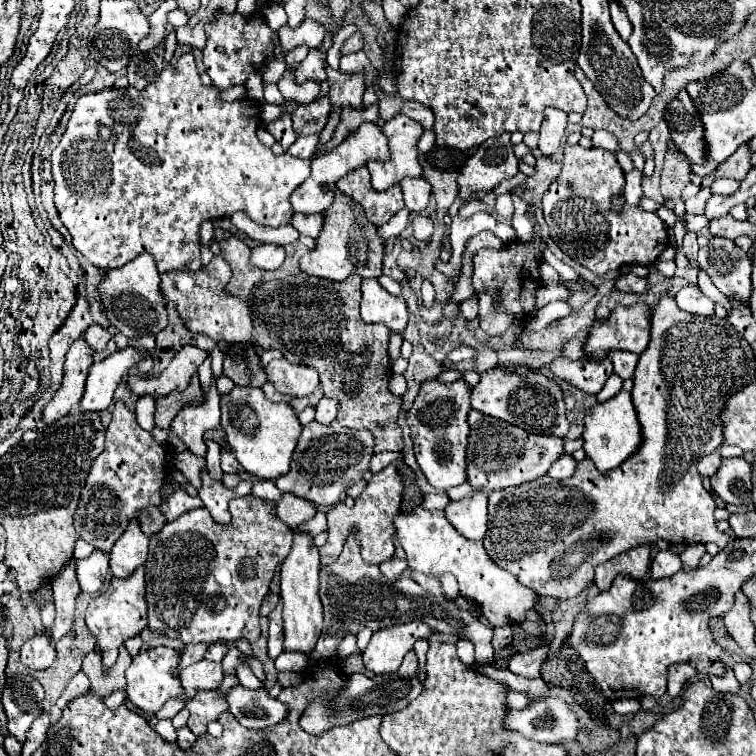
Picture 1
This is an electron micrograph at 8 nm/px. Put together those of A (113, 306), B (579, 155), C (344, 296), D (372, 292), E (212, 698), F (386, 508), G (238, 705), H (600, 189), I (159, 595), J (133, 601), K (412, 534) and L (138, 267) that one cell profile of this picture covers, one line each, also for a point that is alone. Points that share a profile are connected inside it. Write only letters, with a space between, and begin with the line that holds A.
A L
B H
C
D
E
F
G
I
J
K

